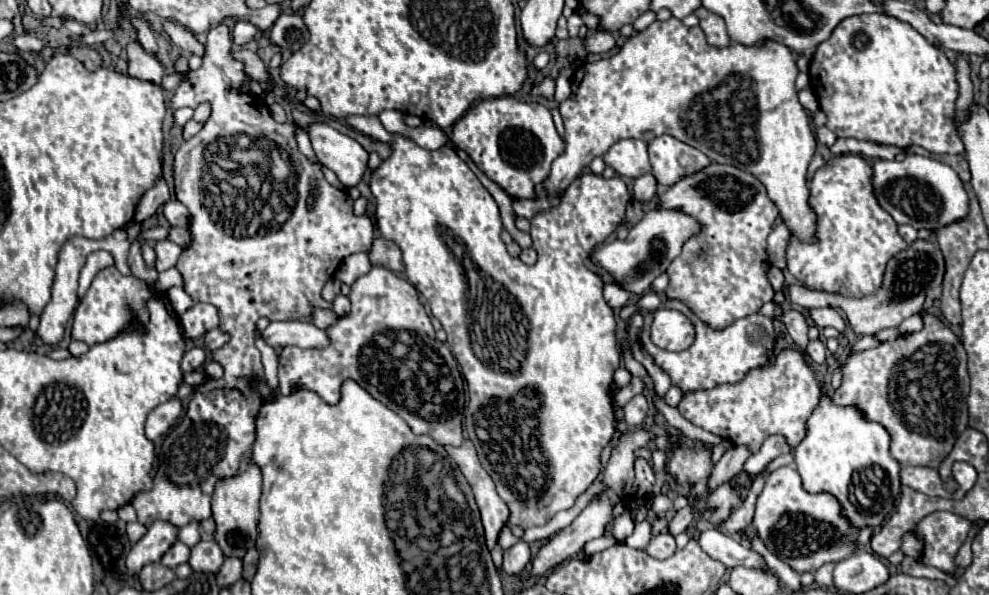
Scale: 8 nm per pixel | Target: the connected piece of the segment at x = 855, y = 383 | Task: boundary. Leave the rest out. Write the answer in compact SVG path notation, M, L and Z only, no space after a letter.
M921 311L921 317L921 331L899 335L895 341L879 343L873 349L849 355L841 365L843 381L841 387L833 393L833 401L837 405L855 405L865 413L869 421L881 423L891 435L891 455L901 465L939 467L969 423L965 405L965 397L969 395L967 353L955 333L949 329L949 325L927 311Z

